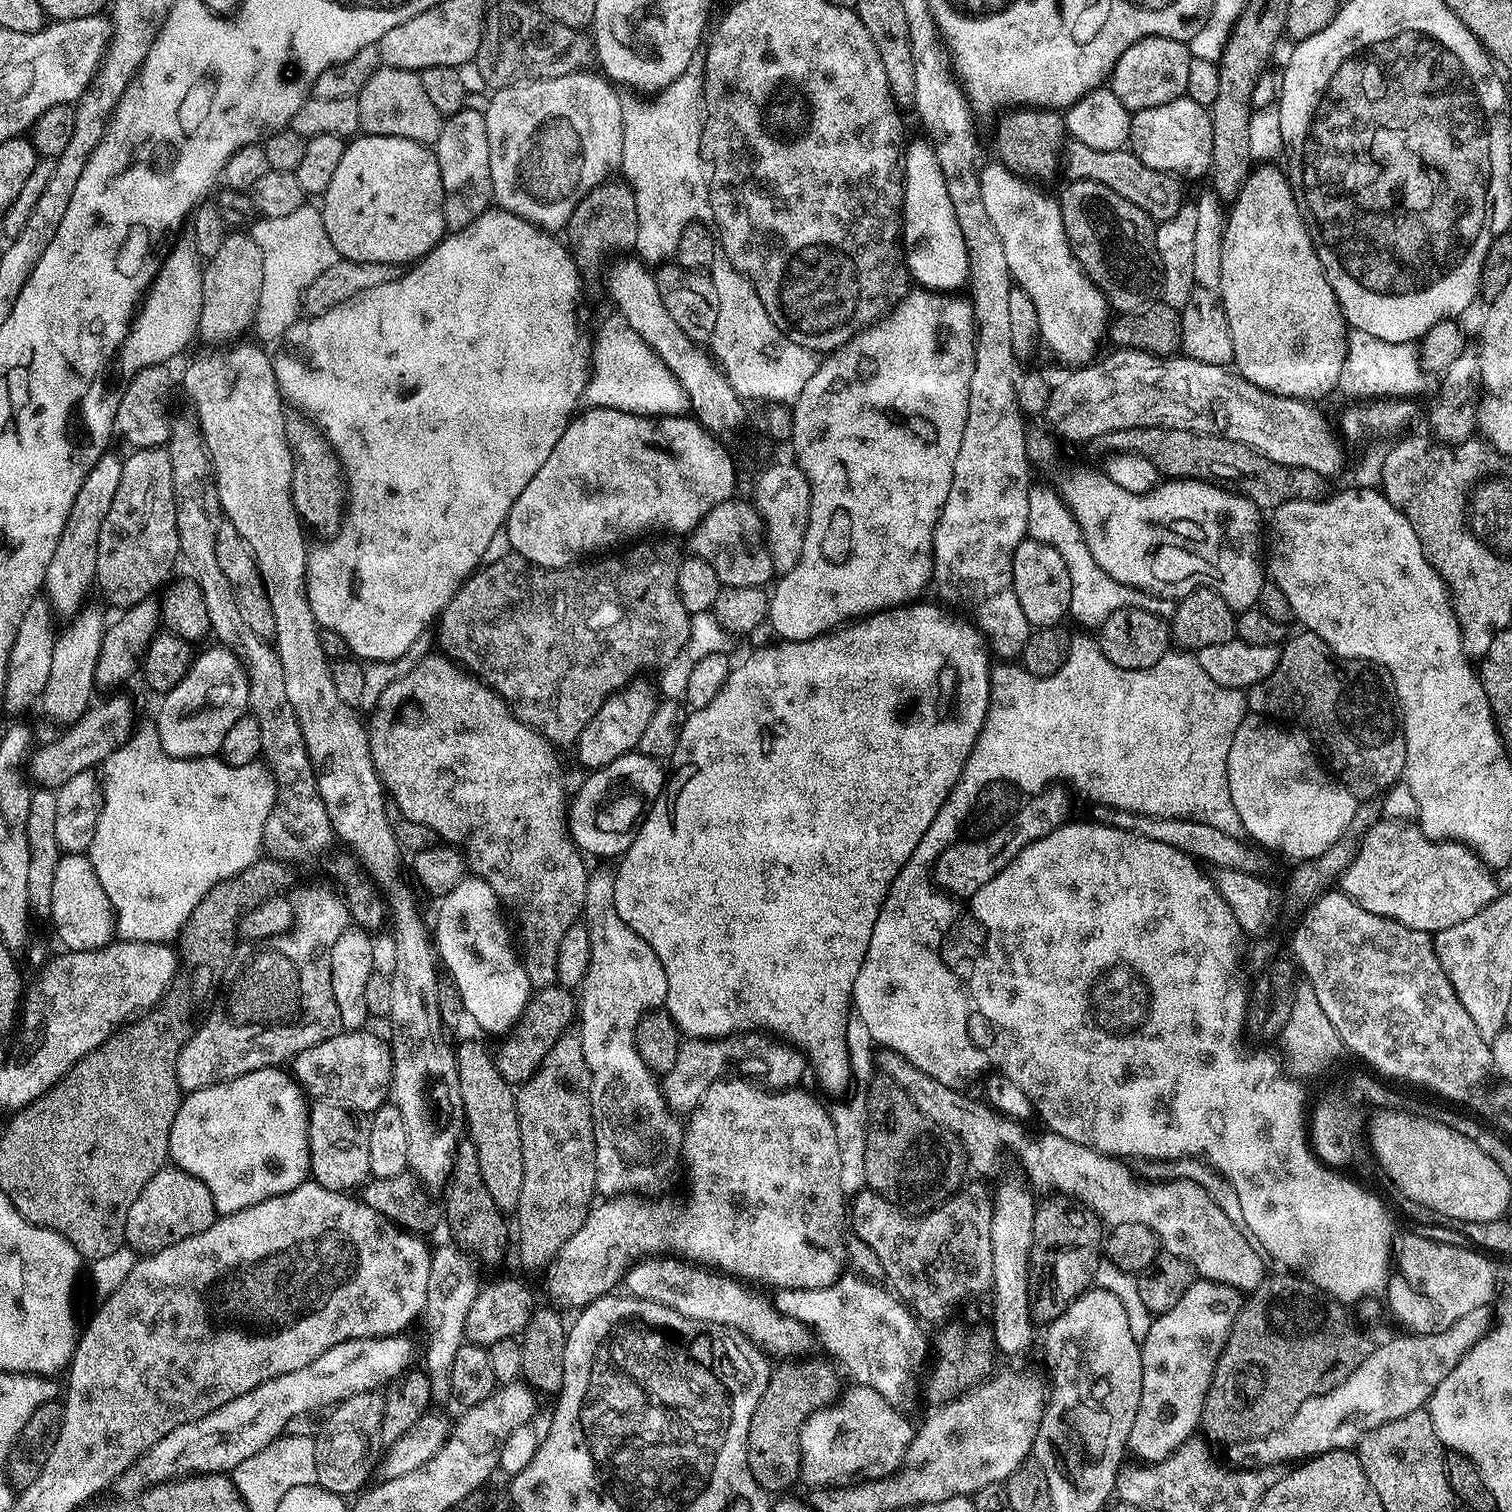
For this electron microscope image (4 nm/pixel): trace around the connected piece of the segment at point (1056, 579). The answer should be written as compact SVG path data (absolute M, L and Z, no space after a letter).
M1031 538L1023 540L1012 555L1012 577L1014 594L1018 594L1018 606L1022 606L1022 614L1026 614L1026 622L1033 629L1057 627L1061 623L1060 619L1069 615L1070 571L1062 562L1062 554L1058 554L1054 546Z

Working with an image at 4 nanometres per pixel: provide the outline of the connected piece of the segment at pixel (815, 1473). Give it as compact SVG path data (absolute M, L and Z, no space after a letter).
M860 1384L850 1388L835 1404L812 1412L800 1429L800 1480L808 1483L809 1489L823 1489L820 1480L840 1476L840 1472L850 1472L854 1478L884 1478L896 1472L892 1467L892 1452L896 1452L900 1440L892 1440L892 1444L884 1440L884 1448L876 1448L876 1432L904 1428L904 1420L896 1416L892 1403L878 1390Z

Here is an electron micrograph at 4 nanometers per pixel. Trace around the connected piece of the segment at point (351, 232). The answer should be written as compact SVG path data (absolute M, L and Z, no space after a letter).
M367 134L349 139L334 174L330 174L322 200L319 212L326 236L342 260L408 266L436 247L446 232L444 215L440 212L442 193L436 157L425 145L413 140Z

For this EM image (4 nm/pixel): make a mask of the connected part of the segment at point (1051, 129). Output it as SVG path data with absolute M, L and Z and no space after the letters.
M1031 106L1023 110L1008 110L996 124L996 152L999 163L1016 175L1032 182L1041 182L1051 174L1056 162L1056 150L1065 143L1066 131L1062 116L1056 110L1041 110Z

